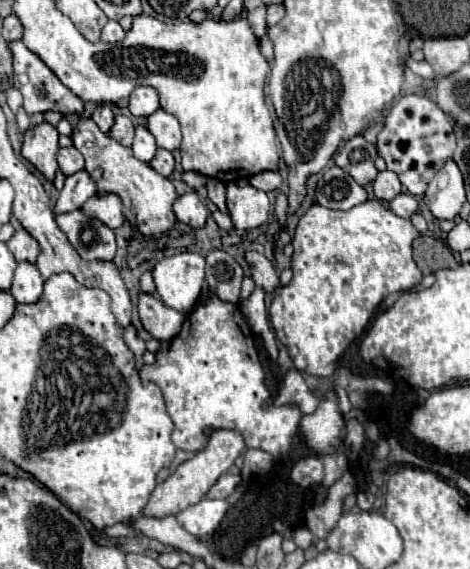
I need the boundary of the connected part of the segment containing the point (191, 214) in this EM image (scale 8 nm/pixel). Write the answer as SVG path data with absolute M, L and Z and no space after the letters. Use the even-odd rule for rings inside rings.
M195 192L179 194L173 202L173 212L179 222L189 224L191 228L201 228L207 220L207 210Z

